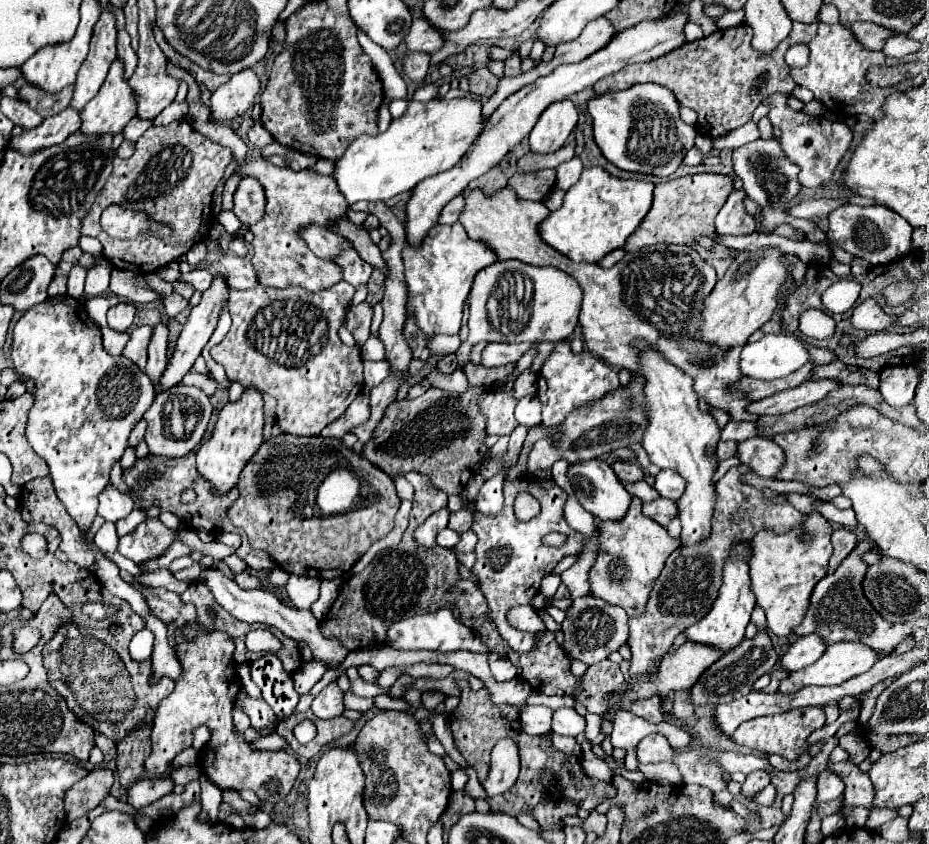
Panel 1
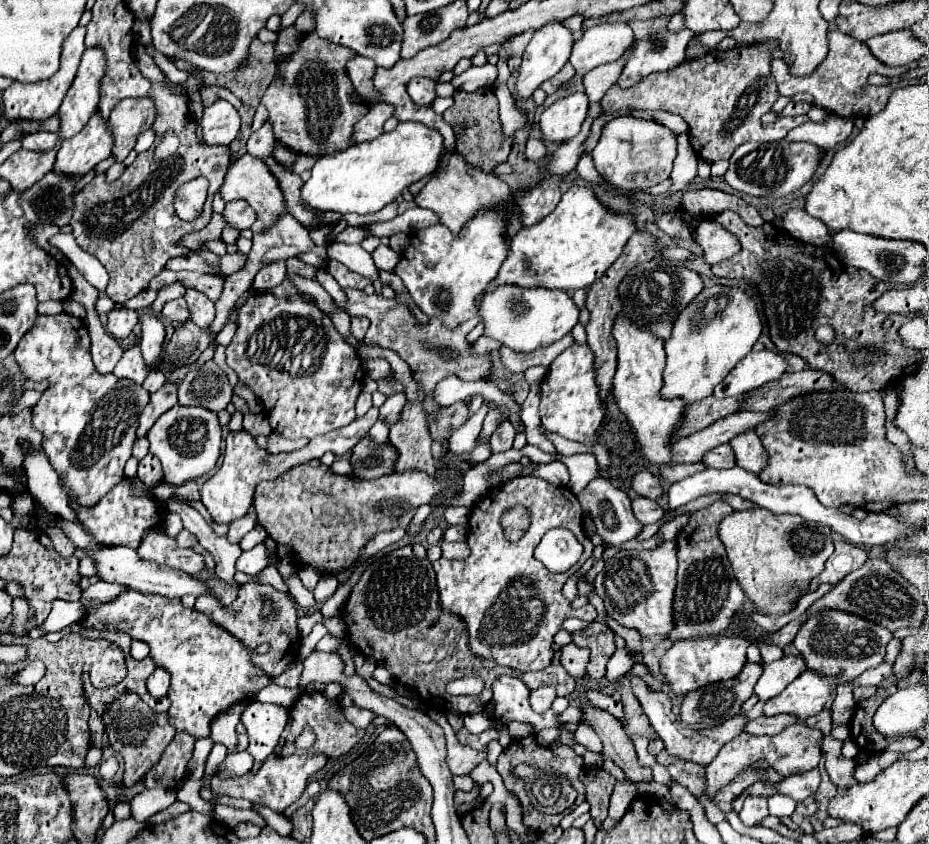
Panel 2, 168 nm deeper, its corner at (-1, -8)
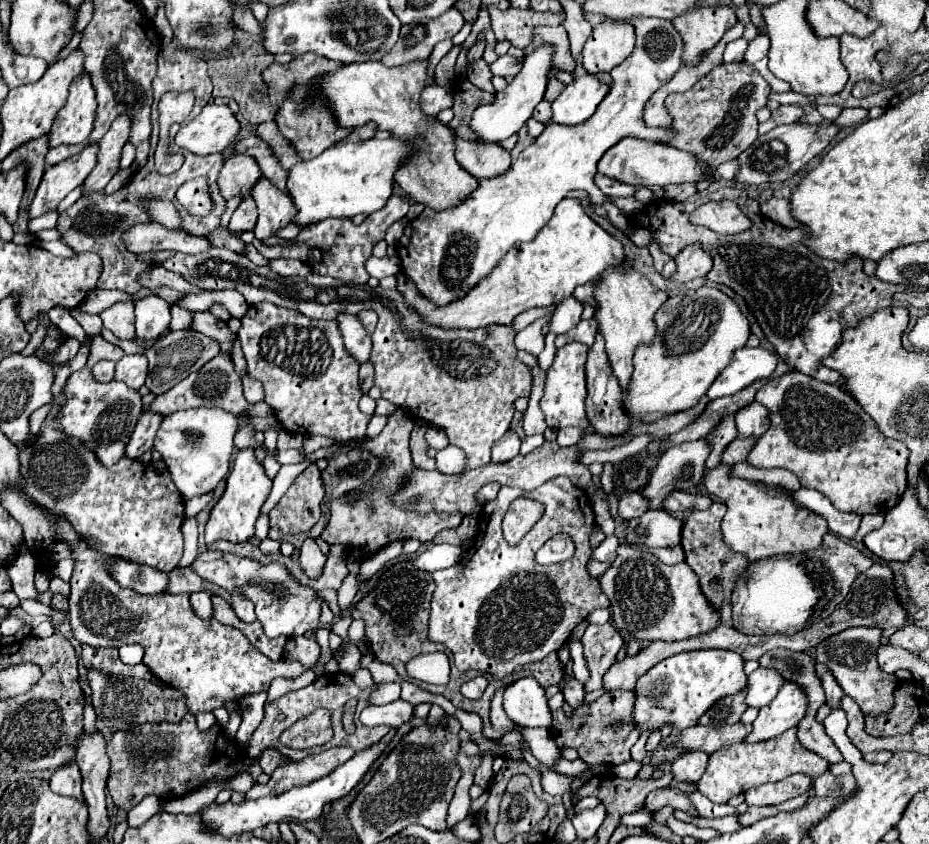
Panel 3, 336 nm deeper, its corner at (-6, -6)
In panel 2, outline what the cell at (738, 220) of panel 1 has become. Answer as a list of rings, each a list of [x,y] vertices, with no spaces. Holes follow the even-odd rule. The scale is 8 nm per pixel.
[[[712,220],[700,222],[700,226],[696,228],[696,234],[698,234],[696,242],[702,246],[708,264],[726,260],[740,250],[740,240],[736,238],[736,234],[728,232],[718,222],[712,222]]]

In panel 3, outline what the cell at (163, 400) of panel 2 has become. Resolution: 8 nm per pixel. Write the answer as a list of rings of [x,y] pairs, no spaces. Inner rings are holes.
[[[153,412],[141,414],[141,418],[139,418],[139,422],[137,422],[127,446],[125,446],[127,458],[135,460],[153,448],[153,438],[155,438],[155,432],[159,428],[159,422],[161,422],[159,414],[153,414]]]

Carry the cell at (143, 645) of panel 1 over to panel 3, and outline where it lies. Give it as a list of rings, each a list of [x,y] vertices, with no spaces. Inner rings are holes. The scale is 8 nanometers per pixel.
[[[137,644],[123,646],[123,648],[119,648],[119,658],[121,658],[121,662],[135,666],[143,660],[143,646],[137,646]]]

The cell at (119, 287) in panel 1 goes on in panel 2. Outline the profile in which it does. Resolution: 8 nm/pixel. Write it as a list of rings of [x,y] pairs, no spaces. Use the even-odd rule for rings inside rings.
[[[178,298],[178,300],[170,300],[162,306],[162,316],[168,320],[180,320],[180,322],[188,322],[188,308],[186,308],[186,300]]]

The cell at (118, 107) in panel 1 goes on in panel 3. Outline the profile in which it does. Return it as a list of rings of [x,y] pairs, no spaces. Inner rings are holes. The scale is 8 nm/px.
[[[95,144],[87,146],[79,156],[71,156],[71,160],[65,160],[63,164],[49,166],[29,206],[29,218],[55,210],[59,202],[89,176],[91,168],[95,168]]]

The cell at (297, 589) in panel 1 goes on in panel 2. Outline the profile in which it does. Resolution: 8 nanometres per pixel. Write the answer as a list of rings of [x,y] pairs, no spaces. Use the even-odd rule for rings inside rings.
[[[298,570],[298,576],[302,580],[302,584],[312,592],[320,580],[320,574],[316,570]]]

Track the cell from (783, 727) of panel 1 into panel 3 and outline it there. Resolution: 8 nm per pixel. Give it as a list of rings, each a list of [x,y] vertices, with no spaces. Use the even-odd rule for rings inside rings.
[[[795,728],[779,734],[777,738],[765,740],[765,742],[757,742],[757,744],[731,744],[727,748],[721,748],[719,752],[709,756],[709,764],[707,770],[703,774],[703,778],[699,780],[697,788],[703,796],[707,796],[711,802],[715,804],[725,804],[731,796],[743,794],[753,786],[761,786],[767,782],[777,782],[783,780],[791,774],[805,774],[809,778],[817,778],[821,774],[825,774],[829,768],[829,762],[823,760],[821,756],[815,756],[813,752],[809,752],[807,748],[803,748],[797,740],[797,732]]]

